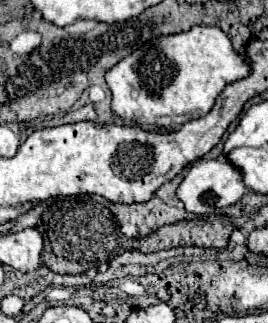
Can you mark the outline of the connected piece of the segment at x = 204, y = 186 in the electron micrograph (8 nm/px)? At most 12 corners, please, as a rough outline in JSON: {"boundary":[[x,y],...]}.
{"boundary":[[224,156],[198,160],[176,196],[196,216],[236,204],[246,192]]}

